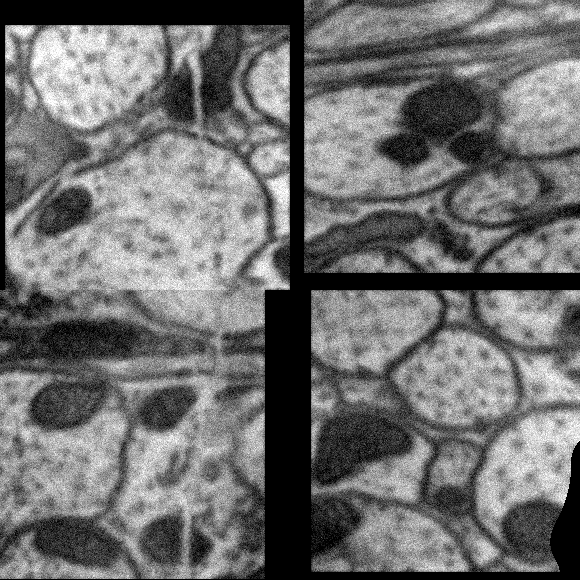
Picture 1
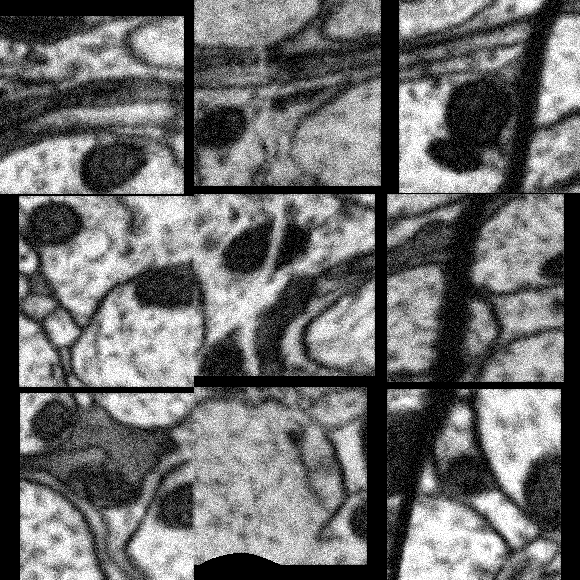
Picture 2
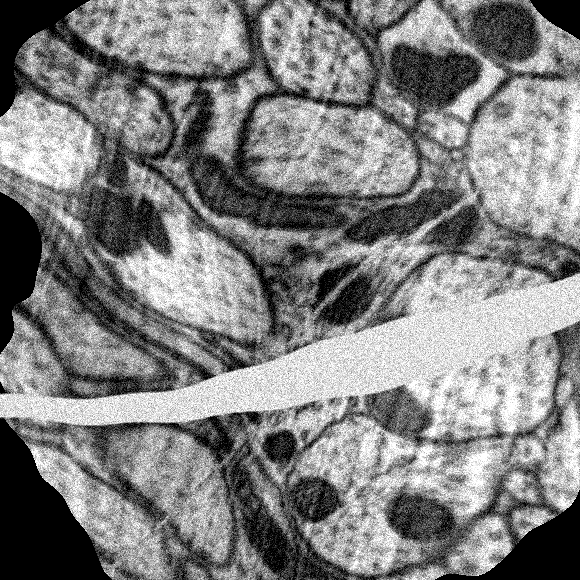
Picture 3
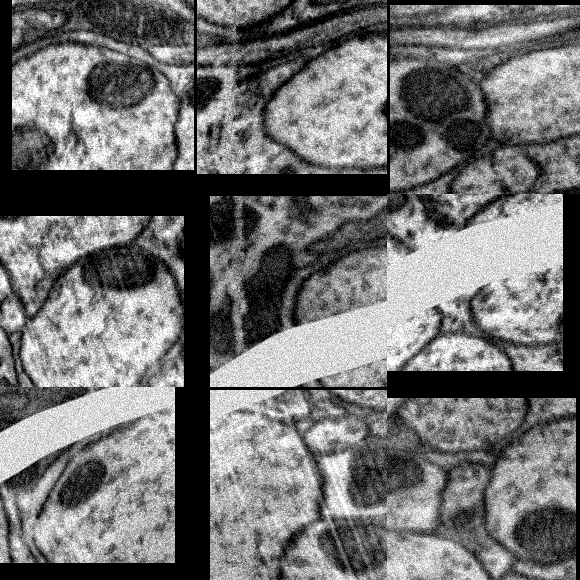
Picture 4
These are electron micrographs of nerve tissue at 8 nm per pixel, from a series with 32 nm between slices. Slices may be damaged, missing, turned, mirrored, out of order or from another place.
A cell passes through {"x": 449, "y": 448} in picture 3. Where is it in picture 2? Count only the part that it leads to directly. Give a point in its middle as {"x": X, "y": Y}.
{"x": 110, "y": 201}

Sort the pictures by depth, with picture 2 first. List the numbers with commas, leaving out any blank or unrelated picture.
2, 3, 1, 4

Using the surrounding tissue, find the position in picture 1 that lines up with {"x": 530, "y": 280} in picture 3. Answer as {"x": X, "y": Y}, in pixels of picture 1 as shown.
{"x": 92, "y": 113}

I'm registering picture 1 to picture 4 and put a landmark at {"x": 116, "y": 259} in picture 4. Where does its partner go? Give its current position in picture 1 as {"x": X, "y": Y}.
{"x": 74, "y": 532}

